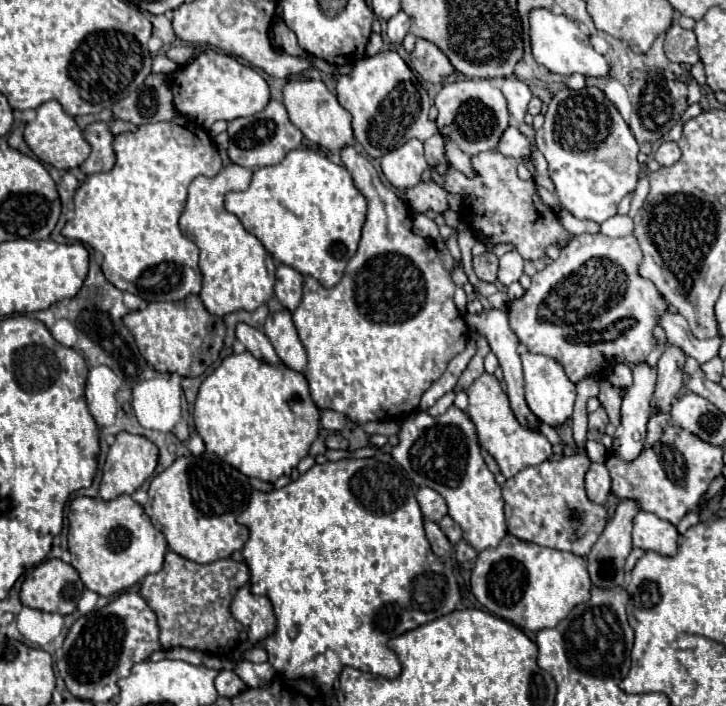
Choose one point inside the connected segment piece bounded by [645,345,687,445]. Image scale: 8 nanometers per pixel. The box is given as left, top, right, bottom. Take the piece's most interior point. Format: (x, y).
(671, 363)

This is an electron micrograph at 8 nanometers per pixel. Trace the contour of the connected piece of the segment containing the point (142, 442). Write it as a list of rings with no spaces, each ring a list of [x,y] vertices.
[[[119,433],[107,453],[99,495],[105,501],[115,499],[119,495],[131,495],[153,475],[153,471],[157,467],[157,457],[159,457],[159,449],[149,439],[145,439],[141,435],[133,435],[133,433]]]

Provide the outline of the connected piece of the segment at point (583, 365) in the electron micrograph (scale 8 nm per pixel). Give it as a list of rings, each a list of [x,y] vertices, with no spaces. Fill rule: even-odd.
[[[585,233],[575,237],[561,249],[557,261],[531,277],[531,287],[525,295],[509,303],[507,317],[519,343],[531,353],[541,353],[563,363],[565,373],[573,383],[577,383],[585,373],[599,373],[619,361],[631,365],[647,357],[655,347],[651,329],[657,325],[657,317],[667,309],[667,301],[649,279],[639,275],[639,263],[641,247],[633,235],[611,239],[603,233]]]

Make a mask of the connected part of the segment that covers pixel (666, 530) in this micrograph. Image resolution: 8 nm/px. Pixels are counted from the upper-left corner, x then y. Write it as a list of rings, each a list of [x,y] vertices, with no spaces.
[[[639,511],[633,521],[633,545],[645,551],[657,551],[661,555],[677,553],[677,527],[669,521],[663,521],[655,513]]]

